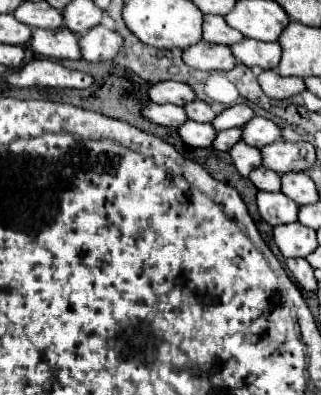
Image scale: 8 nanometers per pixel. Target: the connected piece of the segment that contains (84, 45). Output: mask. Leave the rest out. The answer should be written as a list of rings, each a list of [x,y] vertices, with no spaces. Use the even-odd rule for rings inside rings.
[[[96,25],[78,39],[78,45],[86,61],[112,61],[122,47],[122,37],[116,31]]]

